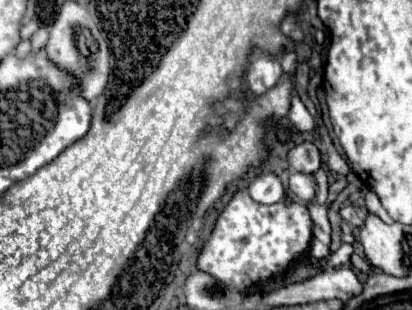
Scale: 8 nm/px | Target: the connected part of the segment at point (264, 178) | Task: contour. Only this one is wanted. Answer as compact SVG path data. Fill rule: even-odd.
M262 173L258 175L252 183L250 183L250 197L256 203L264 203L264 205L272 205L278 203L284 197L284 189L280 179L274 173Z

